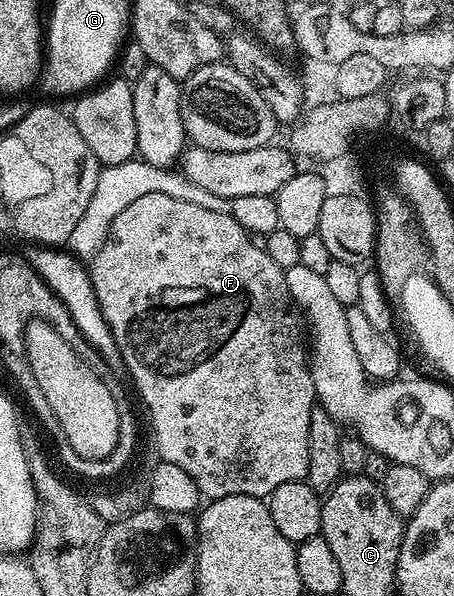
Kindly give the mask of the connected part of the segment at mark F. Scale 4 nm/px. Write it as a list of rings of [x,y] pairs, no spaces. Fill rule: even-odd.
[[[144,194],[144,198],[136,198],[132,206],[116,214],[116,222],[112,222],[110,233],[102,248],[94,255],[88,271],[100,310],[112,330],[112,338],[116,338],[125,371],[130,371],[134,388],[138,391],[139,398],[146,403],[150,428],[154,431],[154,444],[158,447],[162,460],[172,462],[172,466],[180,466],[180,470],[192,474],[192,482],[196,482],[199,493],[207,501],[219,500],[225,496],[266,498],[272,490],[276,490],[276,486],[284,486],[284,482],[306,479],[310,465],[308,426],[312,410],[316,407],[316,397],[304,328],[303,325],[302,328],[298,325],[299,313],[291,301],[285,271],[276,266],[272,258],[268,258],[265,247],[245,232],[236,218],[232,218],[229,212],[216,214],[216,210],[204,210],[204,206],[192,206],[192,202],[168,198],[168,194]]]

